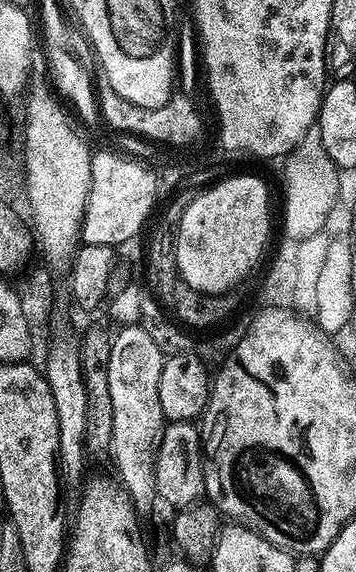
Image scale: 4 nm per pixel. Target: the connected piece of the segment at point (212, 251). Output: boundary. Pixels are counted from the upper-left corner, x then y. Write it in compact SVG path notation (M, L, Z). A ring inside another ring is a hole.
M236 173L232 182L224 182L217 191L204 189L194 194L176 227L180 282L205 294L232 292L265 251L269 239L269 191L263 180Z

